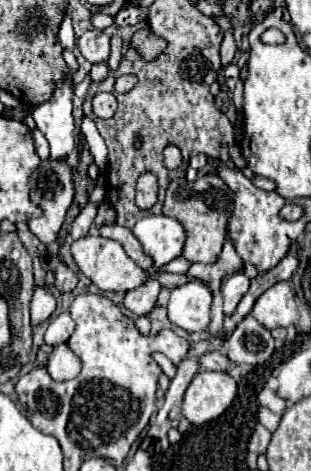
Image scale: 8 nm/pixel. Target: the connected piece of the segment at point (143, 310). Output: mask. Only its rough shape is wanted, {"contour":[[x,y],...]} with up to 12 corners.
{"contour":[[148,283],[128,291],[124,307],[136,317],[148,315],[160,293],[160,283]]}

